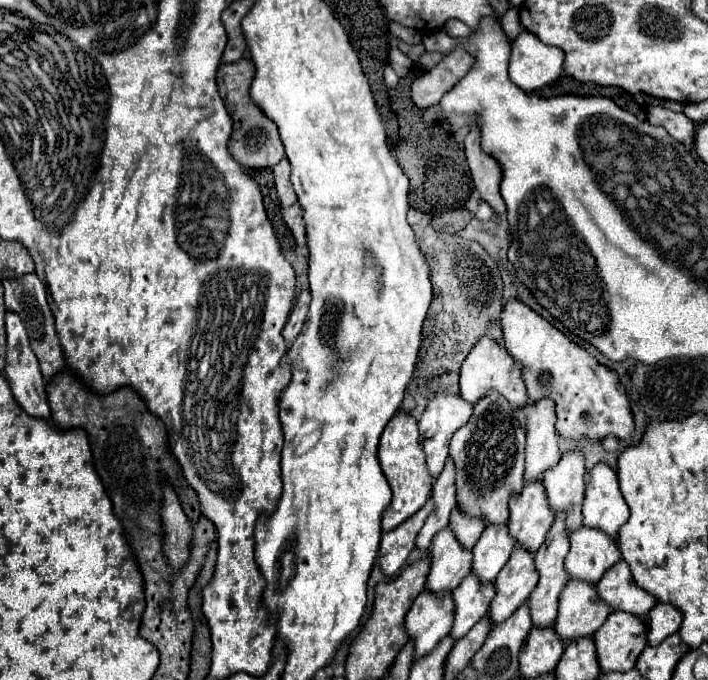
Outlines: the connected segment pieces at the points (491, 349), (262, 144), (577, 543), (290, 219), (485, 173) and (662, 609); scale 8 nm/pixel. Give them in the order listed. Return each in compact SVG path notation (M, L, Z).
M483 336L461 366L461 398L467 400L469 404L477 404L477 400L487 396L489 390L497 390L501 396L507 398L511 408L517 412L519 408L527 404L527 392L525 392L525 384L521 380L519 370L521 366L515 360L511 360L511 356L505 352L501 344Z
M241 58L231 64L221 64L217 72L217 86L219 94L227 106L233 118L233 134L229 138L229 152L231 156L245 168L271 168L275 166L283 156L285 148L279 138L277 126L265 118L265 114L251 102L249 98L249 84L253 80L253 62L249 58Z
M581 526L571 538L571 548L565 558L565 572L571 580L597 584L601 576L621 560L617 544L609 544L609 536Z
M299 202L291 204L289 208L281 210L281 216L285 220L285 224L291 228L297 244L305 244L305 222L303 222L303 208Z
M471 128L471 132L465 138L465 156L471 170L471 178L475 184L475 190L479 192L481 200L485 200L497 216L505 216L505 202L499 194L499 180L501 180L501 168L491 158L485 156L479 148L479 136L477 128Z
M657 602L649 616L647 616L647 644L649 646L657 646L661 644L667 636L675 634L681 626L683 616L677 614L677 610L673 606L665 606L661 602Z

